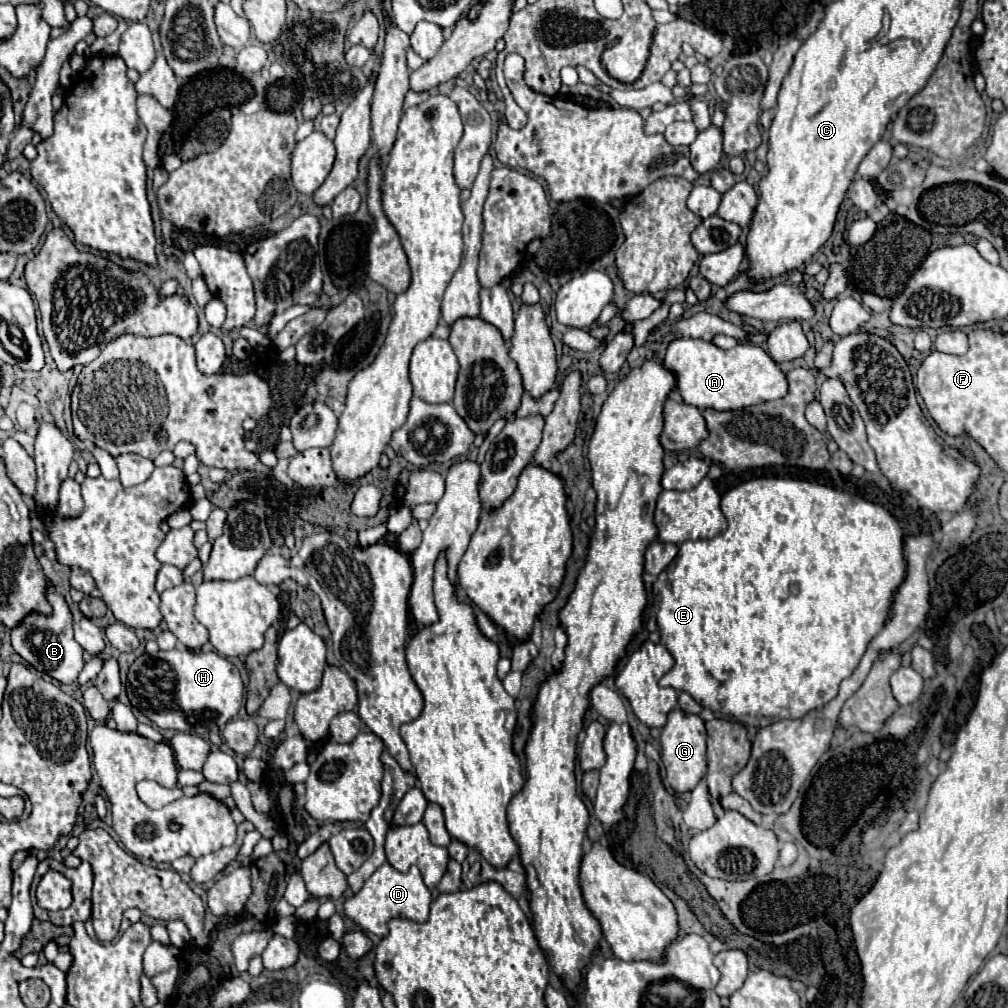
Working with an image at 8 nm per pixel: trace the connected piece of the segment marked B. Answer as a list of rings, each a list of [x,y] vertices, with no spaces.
[[[54,585],[48,587],[46,597],[54,609],[52,617],[42,617],[42,615],[30,613],[30,617],[26,617],[26,621],[22,621],[22,625],[18,625],[18,629],[10,631],[12,633],[12,647],[36,671],[48,673],[52,679],[56,679],[64,685],[72,685],[72,683],[76,683],[76,679],[84,667],[84,649],[74,639],[72,615],[68,611],[64,597],[54,591]]]

